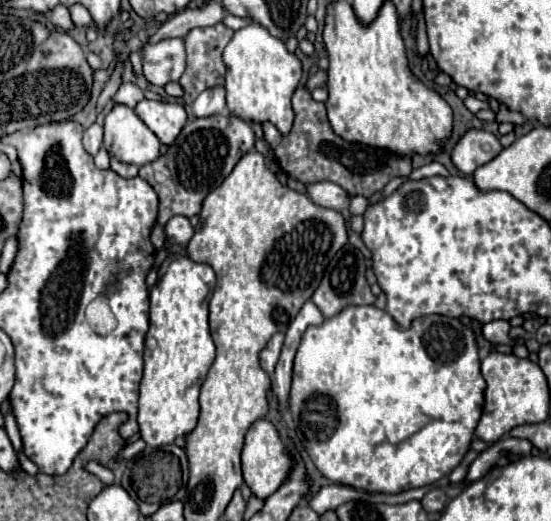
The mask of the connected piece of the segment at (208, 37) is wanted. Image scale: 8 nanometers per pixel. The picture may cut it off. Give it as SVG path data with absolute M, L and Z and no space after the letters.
M217 23L217 25L211 25L211 27L201 27L201 29L197 27L197 29L191 29L187 33L187 37L185 37L187 69L179 79L181 87L185 89L185 95L183 95L185 105L191 105L201 91L225 83L225 65L223 65L221 53L223 53L223 49L225 49L225 45L229 43L231 37L233 37L233 29L225 27L223 23Z

